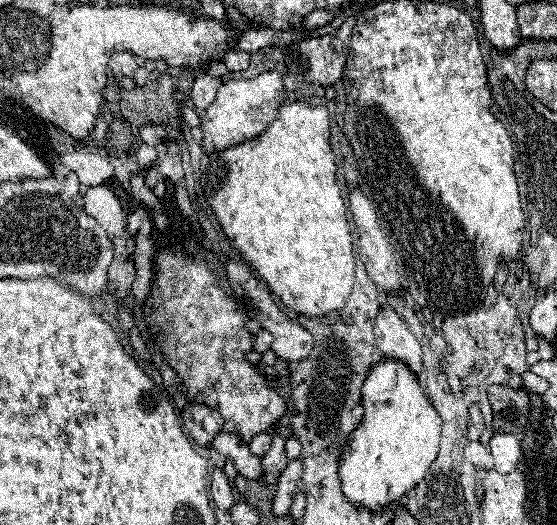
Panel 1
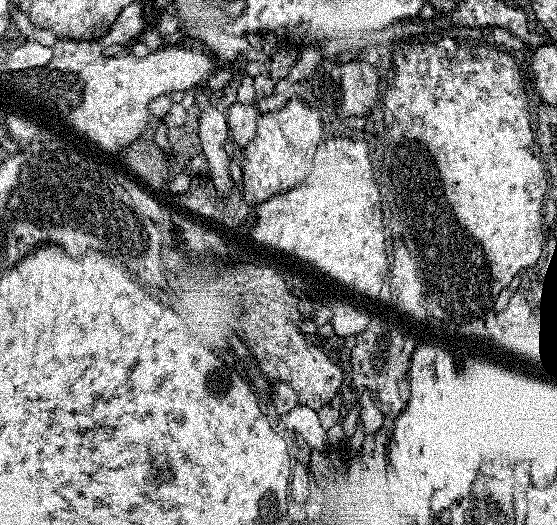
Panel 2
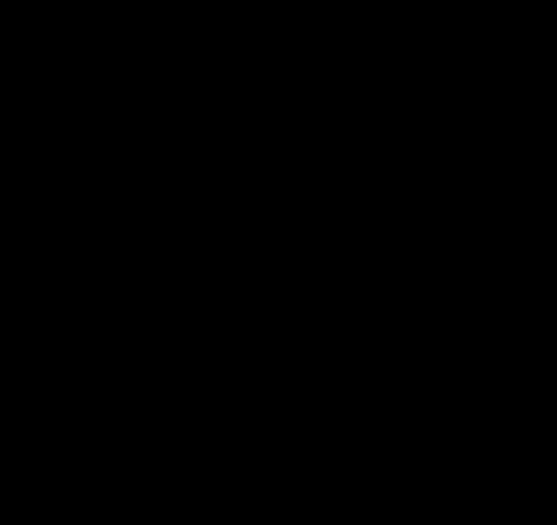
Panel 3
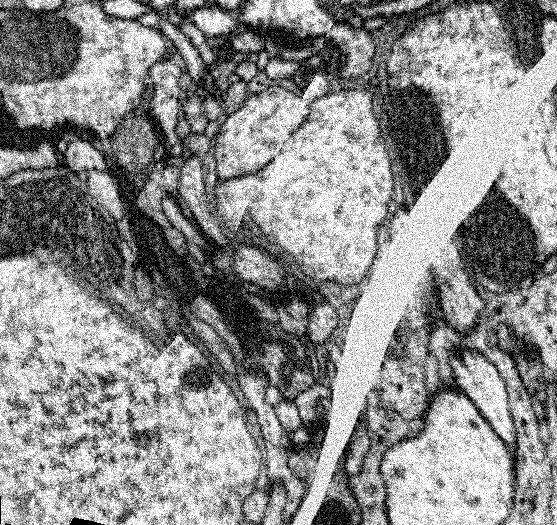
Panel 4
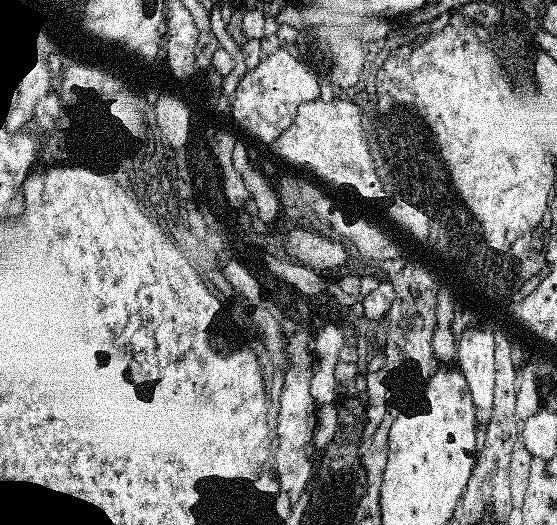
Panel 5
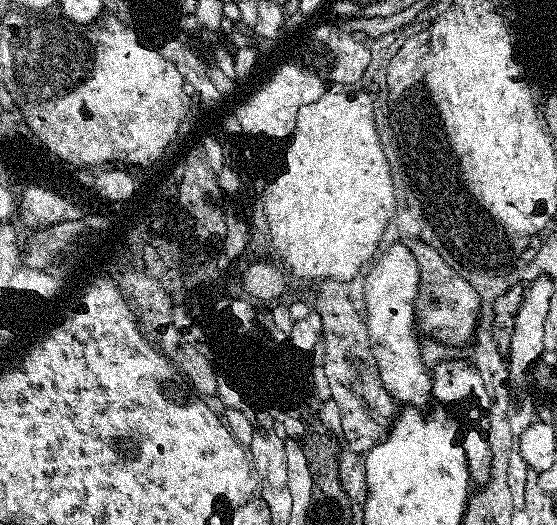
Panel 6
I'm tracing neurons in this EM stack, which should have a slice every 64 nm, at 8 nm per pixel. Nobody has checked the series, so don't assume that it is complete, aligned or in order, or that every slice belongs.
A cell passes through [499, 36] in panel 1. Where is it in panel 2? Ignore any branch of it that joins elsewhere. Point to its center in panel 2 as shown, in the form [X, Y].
[549, 65]

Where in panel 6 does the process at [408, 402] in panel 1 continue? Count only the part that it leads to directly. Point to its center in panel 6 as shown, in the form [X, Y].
[418, 490]

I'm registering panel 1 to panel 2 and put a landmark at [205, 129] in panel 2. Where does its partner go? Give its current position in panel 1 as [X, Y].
[168, 94]

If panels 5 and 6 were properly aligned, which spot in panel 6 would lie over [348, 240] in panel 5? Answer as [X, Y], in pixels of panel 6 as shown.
[285, 264]

